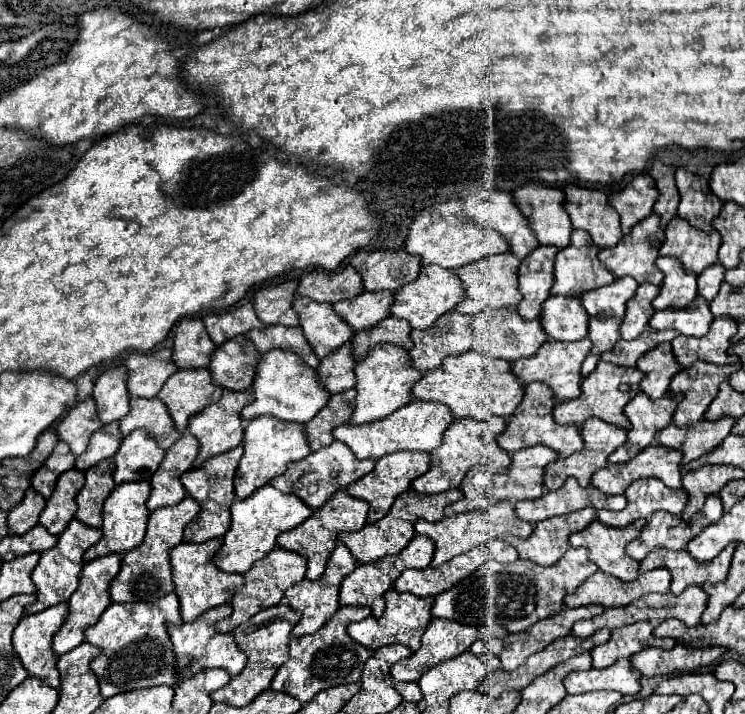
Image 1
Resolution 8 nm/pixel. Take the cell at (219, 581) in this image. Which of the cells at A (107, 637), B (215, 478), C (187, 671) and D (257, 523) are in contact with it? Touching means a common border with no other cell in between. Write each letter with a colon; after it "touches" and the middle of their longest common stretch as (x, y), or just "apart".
A: touches (179, 606)
B: touches (203, 541)
C: touches (204, 612)
D: touches (217, 566)

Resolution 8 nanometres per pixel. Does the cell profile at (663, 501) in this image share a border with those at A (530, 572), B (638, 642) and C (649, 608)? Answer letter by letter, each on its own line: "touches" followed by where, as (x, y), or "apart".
A: apart
B: apart
C: apart

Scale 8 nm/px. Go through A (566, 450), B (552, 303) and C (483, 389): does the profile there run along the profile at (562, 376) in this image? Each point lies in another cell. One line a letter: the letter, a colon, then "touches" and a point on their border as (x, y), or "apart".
A: touches (547, 386)
B: touches (567, 341)
C: touches (516, 377)

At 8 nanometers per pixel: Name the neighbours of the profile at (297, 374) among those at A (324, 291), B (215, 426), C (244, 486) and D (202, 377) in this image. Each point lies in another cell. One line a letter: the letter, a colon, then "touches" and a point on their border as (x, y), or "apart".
A: apart
B: touches (245, 405)
C: touches (275, 418)
D: apart

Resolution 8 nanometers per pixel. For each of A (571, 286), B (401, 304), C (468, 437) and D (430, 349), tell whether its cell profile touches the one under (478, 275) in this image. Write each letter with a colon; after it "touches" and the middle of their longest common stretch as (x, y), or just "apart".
A: apart
B: touches (461, 286)
C: apart
D: touches (461, 313)

